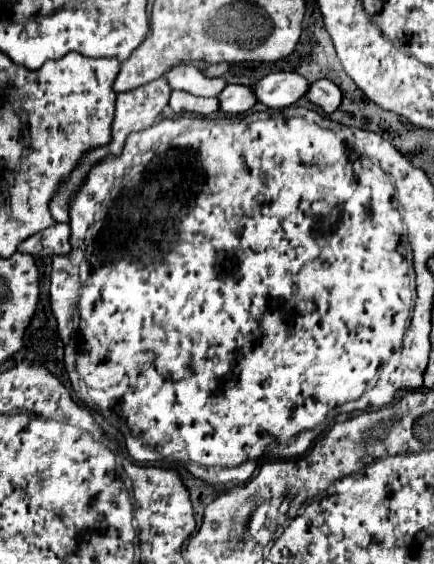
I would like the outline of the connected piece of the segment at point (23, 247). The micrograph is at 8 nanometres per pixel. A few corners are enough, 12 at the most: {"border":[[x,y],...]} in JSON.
{"border":[[55,224],[19,244],[31,256],[69,254],[69,224]]}

